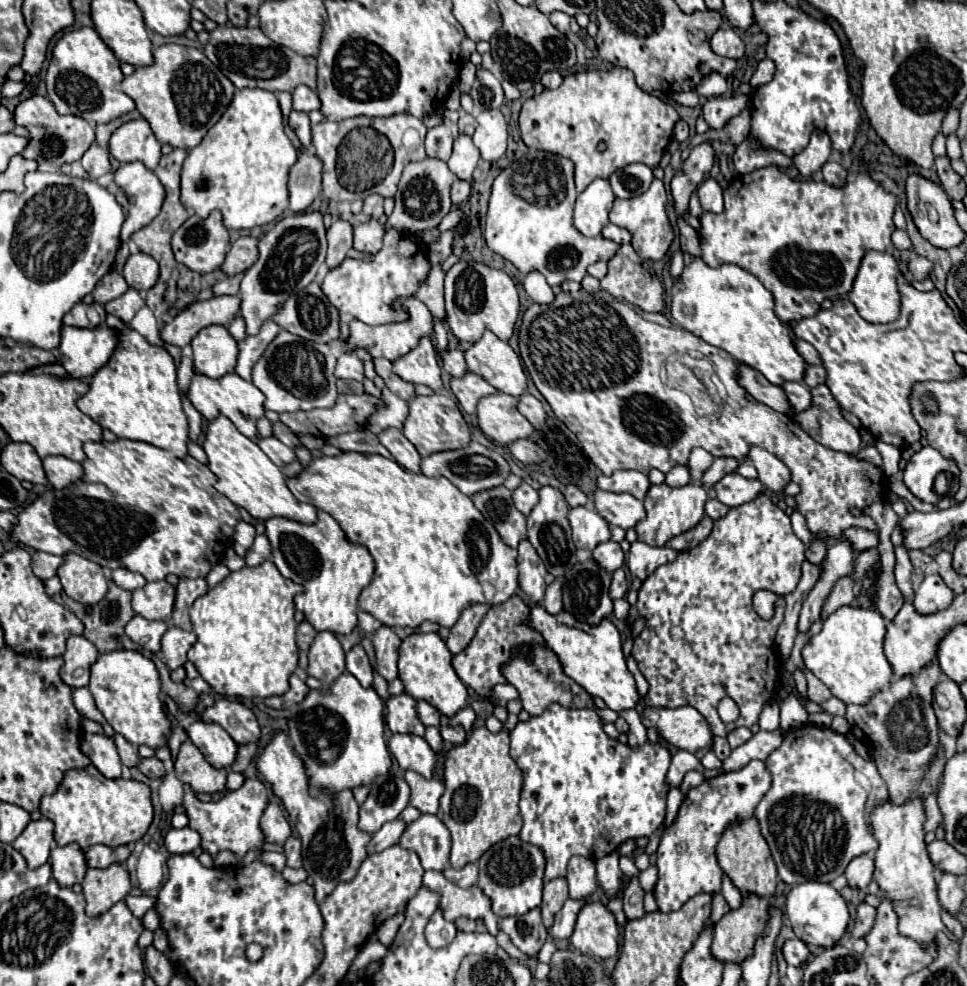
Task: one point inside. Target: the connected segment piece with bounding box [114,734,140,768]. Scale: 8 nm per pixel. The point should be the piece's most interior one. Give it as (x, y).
(128, 753)

